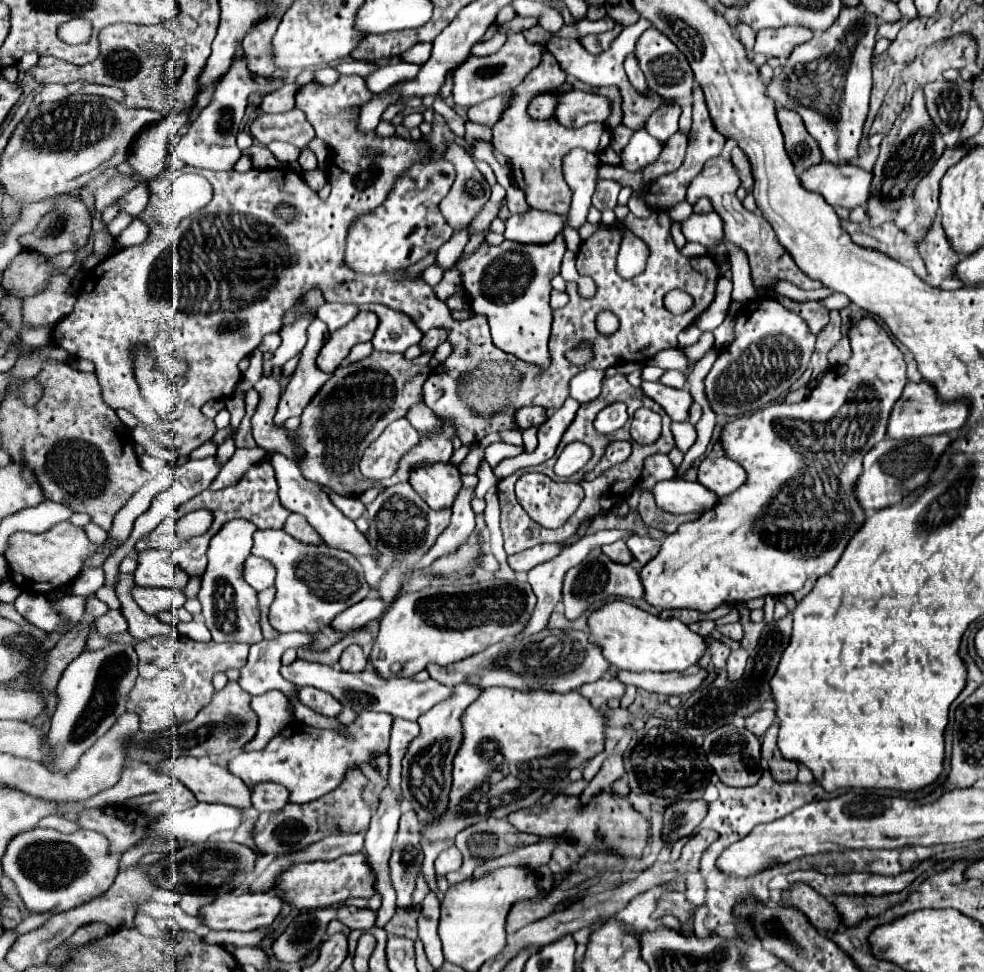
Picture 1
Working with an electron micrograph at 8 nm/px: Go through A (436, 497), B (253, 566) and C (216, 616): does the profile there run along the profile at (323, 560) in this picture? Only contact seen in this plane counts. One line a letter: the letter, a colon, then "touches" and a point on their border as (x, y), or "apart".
A: apart
B: touches (268, 561)
C: touches (253, 540)

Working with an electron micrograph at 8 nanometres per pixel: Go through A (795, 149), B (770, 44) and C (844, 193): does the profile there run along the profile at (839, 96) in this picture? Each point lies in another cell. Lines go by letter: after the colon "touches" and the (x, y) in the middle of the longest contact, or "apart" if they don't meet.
A: touches (806, 128)
B: touches (797, 45)
C: touches (837, 164)

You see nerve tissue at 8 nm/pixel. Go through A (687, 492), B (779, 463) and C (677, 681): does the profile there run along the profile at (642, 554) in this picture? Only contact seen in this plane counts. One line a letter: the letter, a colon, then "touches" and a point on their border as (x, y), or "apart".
A: apart
B: touches (653, 557)
C: apart

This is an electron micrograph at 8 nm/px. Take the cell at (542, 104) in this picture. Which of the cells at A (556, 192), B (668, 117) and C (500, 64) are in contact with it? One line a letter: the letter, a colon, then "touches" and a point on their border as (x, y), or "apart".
A: touches (530, 102)
B: apart
C: apart

